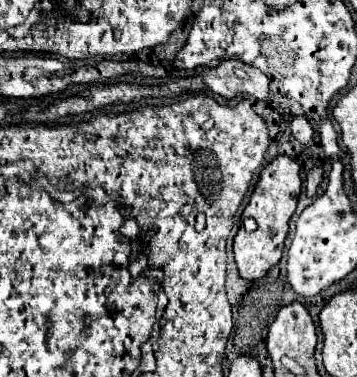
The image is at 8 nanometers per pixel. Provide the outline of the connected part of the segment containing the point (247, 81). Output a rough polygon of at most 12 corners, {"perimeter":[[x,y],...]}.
{"perimeter":[[242,60],[202,72],[206,92],[268,96],[270,80]]}

